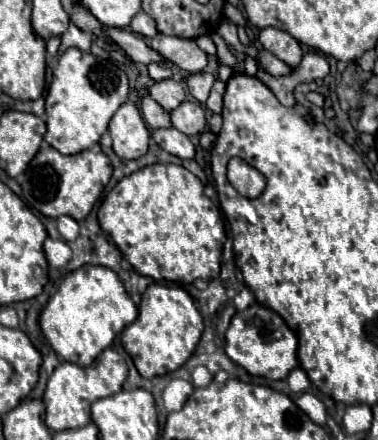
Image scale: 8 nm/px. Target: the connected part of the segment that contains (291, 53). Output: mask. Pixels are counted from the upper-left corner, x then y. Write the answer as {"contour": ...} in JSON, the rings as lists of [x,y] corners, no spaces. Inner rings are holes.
{"contour":[[[267,27],[259,33],[259,41],[267,51],[271,51],[277,59],[287,63],[291,69],[295,69],[301,63],[301,45],[289,33],[275,27]]]}

